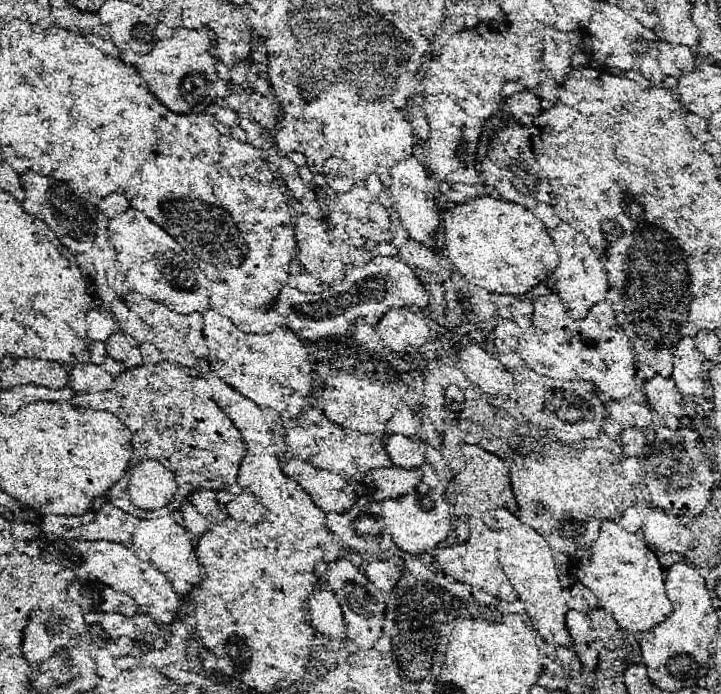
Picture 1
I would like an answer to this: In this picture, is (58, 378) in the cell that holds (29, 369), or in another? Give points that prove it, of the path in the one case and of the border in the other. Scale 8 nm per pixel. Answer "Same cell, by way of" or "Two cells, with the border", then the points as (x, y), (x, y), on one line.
Same cell, by way of (40, 378)

